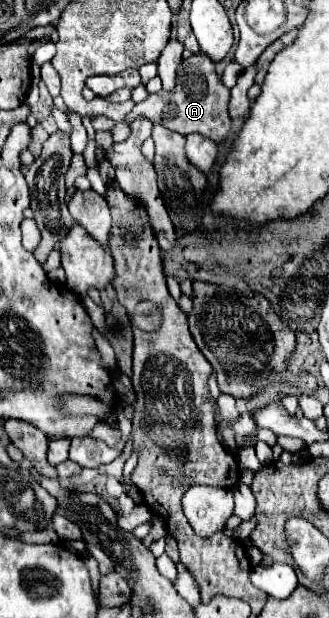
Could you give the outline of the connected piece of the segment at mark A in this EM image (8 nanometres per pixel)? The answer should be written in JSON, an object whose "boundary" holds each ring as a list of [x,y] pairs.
{"boundary":[[[205,53],[191,55],[189,59],[183,59],[177,75],[177,87],[175,91],[159,91],[147,97],[147,101],[137,103],[133,111],[123,119],[123,123],[133,123],[135,119],[145,117],[151,123],[159,123],[171,131],[177,131],[181,135],[199,133],[207,139],[213,139],[215,143],[223,143],[231,137],[231,117],[229,117],[229,89],[219,81],[215,73],[215,63]]]}

